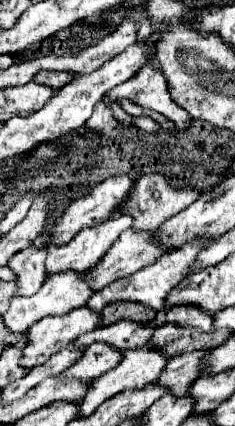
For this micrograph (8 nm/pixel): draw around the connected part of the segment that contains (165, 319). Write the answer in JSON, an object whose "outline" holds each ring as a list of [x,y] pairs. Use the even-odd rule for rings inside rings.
{"outline":[[[164,307],[156,313],[150,327],[160,327],[160,325],[166,325],[166,323],[180,325],[180,327],[196,327],[204,333],[214,329],[214,317],[200,311],[198,307],[172,307],[172,309]]]}

